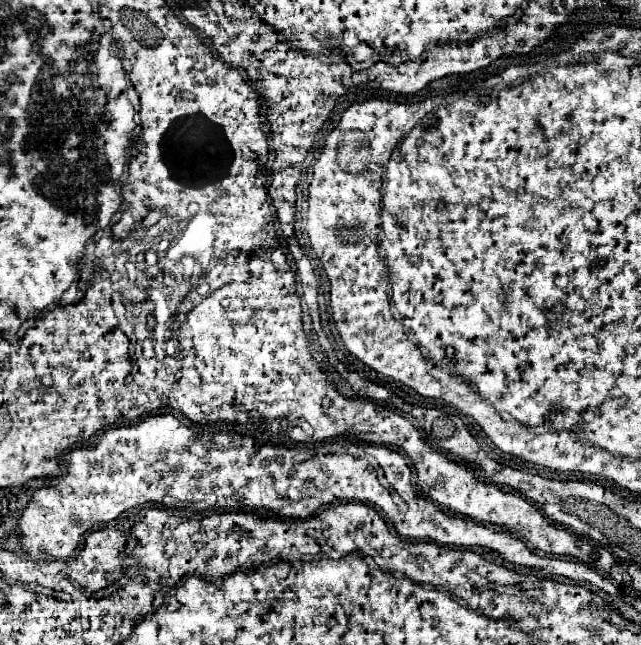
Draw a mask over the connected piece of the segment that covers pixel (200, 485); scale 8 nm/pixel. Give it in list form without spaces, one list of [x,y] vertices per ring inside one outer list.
[[[160,414],[150,416],[140,424],[122,426],[122,428],[110,428],[104,430],[96,444],[70,450],[64,454],[64,472],[58,476],[58,484],[44,486],[32,494],[32,500],[28,502],[18,526],[22,536],[22,550],[30,554],[32,560],[40,560],[42,552],[48,556],[54,556],[56,560],[66,560],[72,556],[76,546],[80,544],[82,536],[94,526],[102,526],[106,522],[112,522],[120,512],[140,506],[140,504],[162,504],[178,510],[268,510],[274,514],[280,514],[280,518],[308,518],[324,504],[332,504],[336,500],[360,500],[368,502],[374,508],[380,508],[390,522],[394,524],[396,532],[408,538],[418,540],[434,540],[438,544],[456,544],[456,546],[486,546],[490,550],[498,550],[504,560],[518,564],[518,566],[538,566],[544,568],[550,574],[564,576],[570,580],[584,580],[598,590],[604,590],[608,594],[618,594],[618,586],[612,584],[612,580],[600,576],[592,568],[578,564],[578,562],[566,562],[560,558],[544,558],[534,556],[526,544],[506,532],[496,532],[492,528],[486,528],[478,522],[464,520],[452,514],[446,514],[442,508],[434,506],[432,502],[418,498],[412,492],[410,482],[410,468],[404,460],[404,456],[392,448],[386,446],[366,446],[366,444],[354,444],[345,438],[329,439],[318,448],[284,448],[284,446],[272,446],[272,444],[260,444],[254,442],[256,437],[243,436],[236,432],[194,432],[192,428],[184,426],[178,418],[172,414]]]

